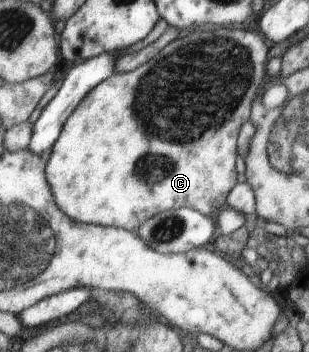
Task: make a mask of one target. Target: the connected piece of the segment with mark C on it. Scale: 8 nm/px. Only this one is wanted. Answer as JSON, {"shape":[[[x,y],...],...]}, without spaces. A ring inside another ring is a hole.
{"shape":[[[202,27],[193,29],[180,35],[163,47],[150,61],[132,71],[114,73],[108,79],[102,81],[86,94],[80,101],[72,115],[68,117],[62,126],[58,139],[54,142],[45,157],[46,179],[52,189],[56,205],[74,221],[86,224],[98,224],[114,226],[126,229],[126,231],[138,231],[138,227],[160,212],[175,210],[181,207],[189,207],[202,213],[202,215],[214,216],[214,214],[227,203],[227,197],[238,181],[236,141],[242,124],[250,119],[252,104],[258,87],[262,85],[266,75],[266,65],[269,47],[266,39],[258,31],[248,29],[227,29],[226,27]]]}

